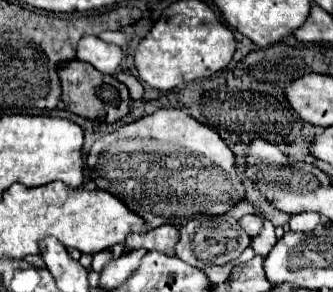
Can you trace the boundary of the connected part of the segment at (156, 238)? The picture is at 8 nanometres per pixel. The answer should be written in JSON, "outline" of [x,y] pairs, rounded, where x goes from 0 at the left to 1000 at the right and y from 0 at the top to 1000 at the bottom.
{"outline":[[[480,771],[468,784],[450,784],[432,805],[408,805],[390,798],[372,825],[372,839],[384,853],[408,853],[408,846],[438,846],[438,853],[468,853],[480,866],[498,873],[523,873],[523,839],[535,832],[541,798],[523,771]]]}

